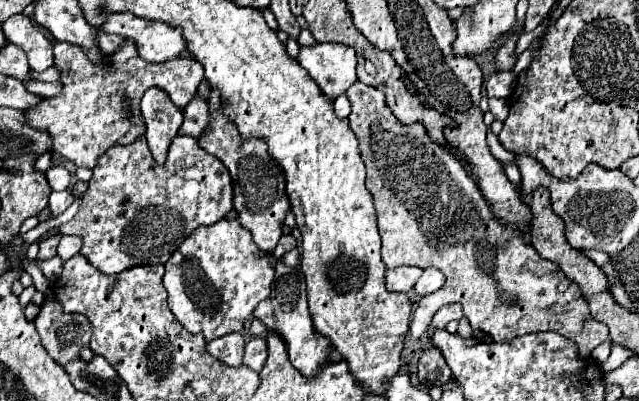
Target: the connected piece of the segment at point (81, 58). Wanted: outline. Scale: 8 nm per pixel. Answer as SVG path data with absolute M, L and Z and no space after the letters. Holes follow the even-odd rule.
M125 40L125 44L111 56L107 56L107 66L93 66L85 53L79 46L67 44L66 42L56 42L53 45L54 66L61 73L60 81L63 82L63 92L59 94L59 100L47 100L45 106L37 106L37 110L29 110L25 112L25 116L29 118L29 124L35 128L41 128L45 132L49 132L53 136L53 150L59 152L61 156L69 158L75 166L85 166L85 168L93 168L99 160L101 154L105 154L105 150L109 150L111 146L125 146L131 144L133 140L137 140L143 134L143 122L141 122L141 114L139 114L139 100L141 94L151 88L151 86L159 86L163 88L169 95L171 101L183 110L197 94L197 88L203 80L203 66L193 60L193 58L177 58L177 60L169 60L163 64L151 64L145 62L143 58L139 58L133 42ZM121 94L129 96L133 102L133 118L129 118L129 114L125 114L125 110L121 110Z

